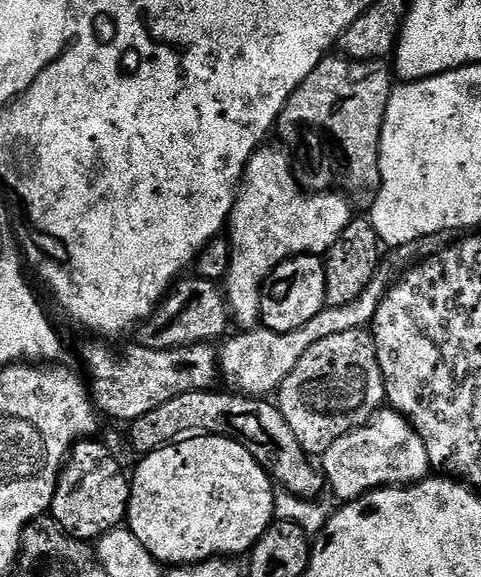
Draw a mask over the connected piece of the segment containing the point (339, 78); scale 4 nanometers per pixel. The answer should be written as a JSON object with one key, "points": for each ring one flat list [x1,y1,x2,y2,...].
{"points":[[328,54,323,61,297,86,289,102,281,110,277,136,293,153,293,167,299,185,309,192,342,190,356,209,370,209,379,193,379,147,385,110,393,87,393,72,381,60,349,60,342,54]]}

